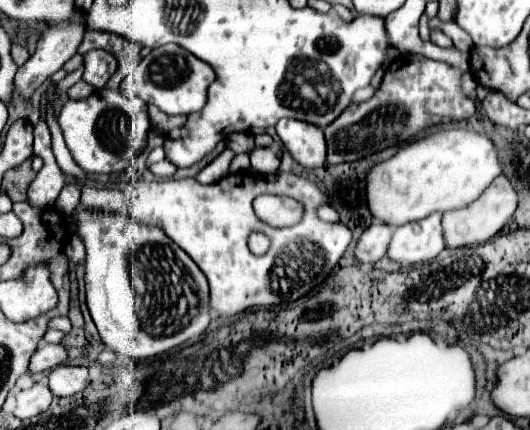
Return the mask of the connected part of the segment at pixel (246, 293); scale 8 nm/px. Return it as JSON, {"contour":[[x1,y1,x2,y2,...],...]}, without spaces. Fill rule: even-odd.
{"contour":[[247,171,227,175,211,185,199,185,193,177,135,181,125,193,131,219,161,225,205,273,209,281,209,305,215,317,233,317,253,305,279,305,305,297,327,279,353,239,353,233,343,223,323,223,317,219,315,209,329,199,315,183,293,173,277,175,275,183,255,179],[263,193,287,195,299,201,305,209,303,223,281,229,263,223,253,211,253,199],[251,231,269,235,271,249,267,255,255,257,249,251,247,237]]}

